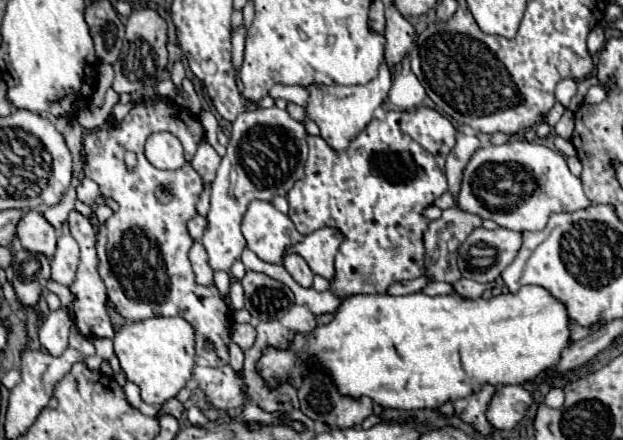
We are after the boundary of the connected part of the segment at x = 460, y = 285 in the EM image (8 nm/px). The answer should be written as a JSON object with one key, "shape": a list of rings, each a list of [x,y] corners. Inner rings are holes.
{"shape":[[[459,279],[459,281],[455,281],[453,285],[451,285],[453,289],[455,289],[455,293],[459,293],[461,297],[467,297],[467,299],[479,299],[481,297],[481,293],[489,287],[493,287],[493,283],[489,283],[489,285],[481,285],[481,283],[477,283],[477,281],[473,281],[473,279]]]}

